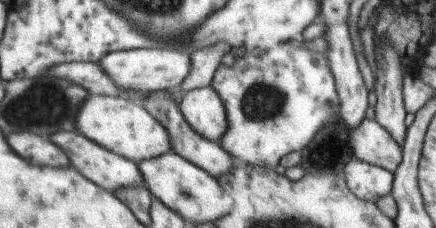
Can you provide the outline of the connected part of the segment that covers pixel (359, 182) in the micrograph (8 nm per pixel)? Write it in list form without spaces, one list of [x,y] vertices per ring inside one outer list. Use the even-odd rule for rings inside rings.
[[[354,156],[345,165],[343,174],[354,196],[365,201],[374,203],[381,196],[390,194],[393,187],[393,173]]]

